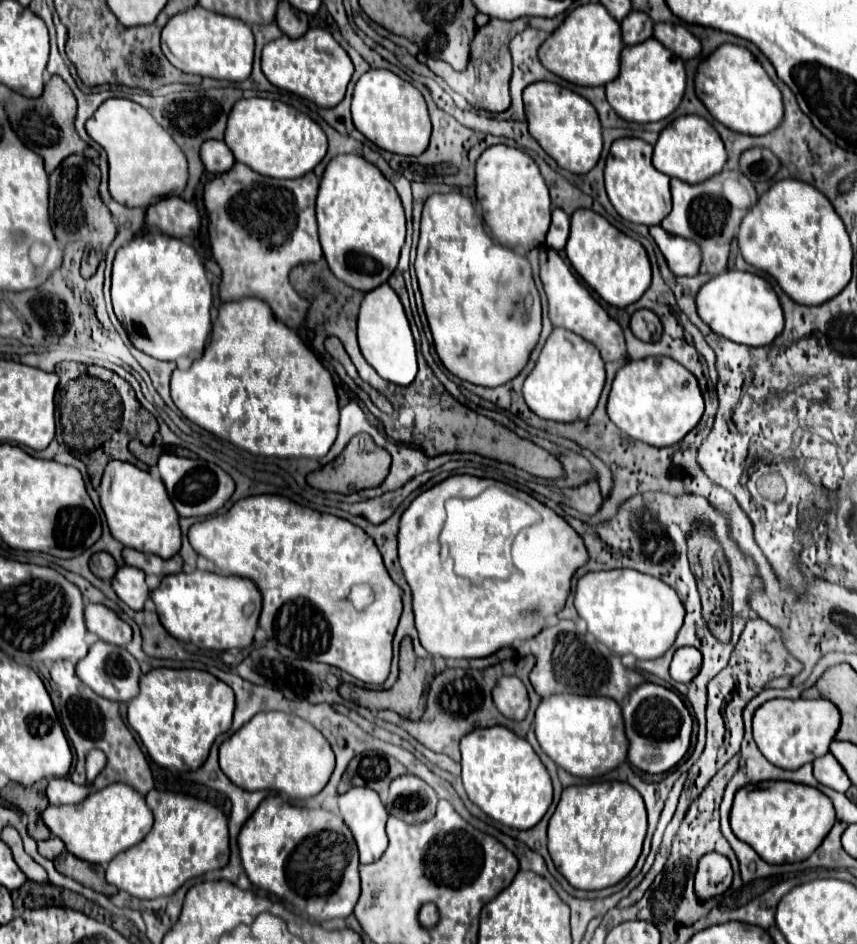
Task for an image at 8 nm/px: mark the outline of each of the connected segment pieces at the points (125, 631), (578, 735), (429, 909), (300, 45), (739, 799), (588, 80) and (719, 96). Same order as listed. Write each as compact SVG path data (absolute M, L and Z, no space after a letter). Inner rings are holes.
M88 605L86 607L86 627L96 633L104 643L126 647L132 641L132 629L124 623L114 611L104 605Z
M556 693L536 709L534 731L542 751L564 771L576 777L600 777L626 761L628 739L624 737L624 721L620 705L606 697L588 697L572 693Z
M432 903L423 905L419 912L419 921L425 928L431 928L436 925L436 921L438 921L436 905L432 905Z
M310 29L300 39L282 35L266 43L262 51L262 71L272 85L310 99L318 107L334 107L344 99L354 67L348 53L328 31Z
M788 781L748 783L736 791L730 825L734 835L748 843L766 863L798 863L808 859L832 829L836 817L832 801L814 787Z
M580 5L576 7L566 21L548 37L548 41L540 47L540 61L544 67L558 77L584 87L598 87L614 81L620 73L620 57L622 57L624 41L620 23L606 11L604 5Z
M720 45L708 59L704 59L696 73L696 95L716 121L738 133L766 135L784 119L780 89L746 47Z

